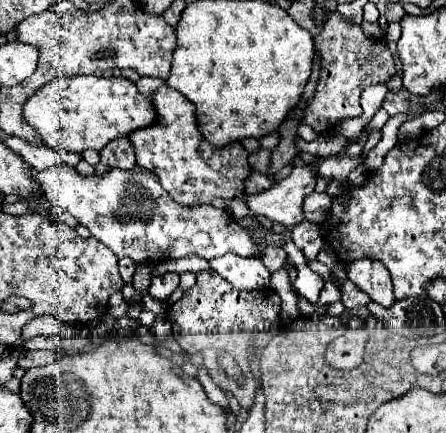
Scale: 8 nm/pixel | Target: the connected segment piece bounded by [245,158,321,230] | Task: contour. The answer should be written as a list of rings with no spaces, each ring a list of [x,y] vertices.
[[[315,158],[311,164],[293,168],[293,172],[285,180],[275,182],[265,192],[253,196],[245,194],[245,202],[251,214],[265,216],[293,230],[297,224],[305,220],[303,198],[315,190],[319,164],[321,158]]]

